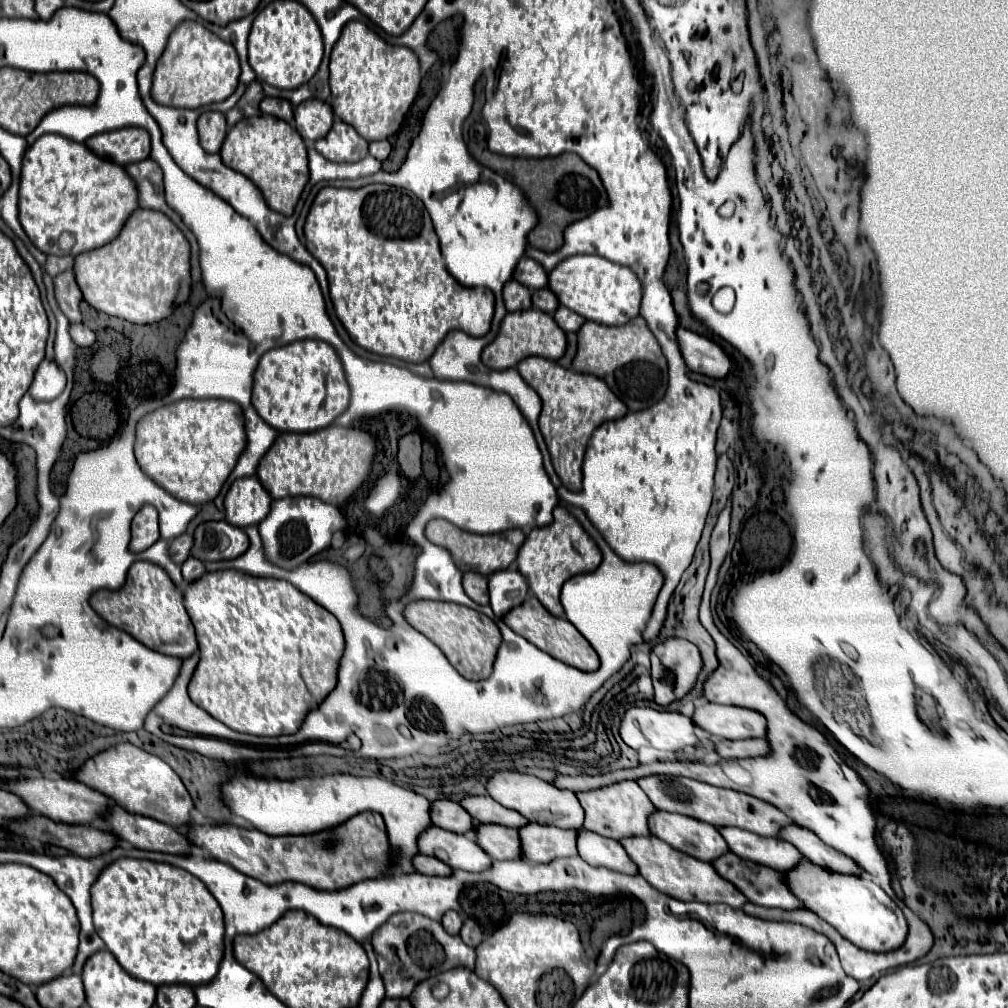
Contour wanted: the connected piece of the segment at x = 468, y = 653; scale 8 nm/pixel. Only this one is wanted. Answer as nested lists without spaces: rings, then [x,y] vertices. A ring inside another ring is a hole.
[[[419,600],[407,604],[405,618],[407,622],[411,622],[413,628],[417,628],[421,634],[425,634],[433,644],[437,644],[443,650],[443,654],[449,658],[453,668],[463,678],[485,680],[491,676],[493,662],[501,646],[501,632],[495,620],[467,606],[451,602],[431,602],[431,600]]]

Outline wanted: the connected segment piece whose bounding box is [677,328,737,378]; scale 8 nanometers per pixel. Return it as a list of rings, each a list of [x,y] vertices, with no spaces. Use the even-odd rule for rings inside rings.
[[[679,328],[677,342],[681,346],[687,366],[693,372],[699,372],[711,378],[727,378],[737,370],[737,364],[733,362],[733,358],[727,356],[727,352],[719,344],[715,344],[705,336]]]

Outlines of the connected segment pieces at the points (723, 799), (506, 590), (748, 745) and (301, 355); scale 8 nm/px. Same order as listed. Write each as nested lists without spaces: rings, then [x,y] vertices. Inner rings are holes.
[[[647,776],[637,780],[639,786],[647,792],[651,802],[665,810],[665,812],[677,812],[683,816],[691,816],[695,820],[713,824],[713,826],[737,826],[749,832],[755,832],[759,836],[777,836],[785,826],[795,826],[797,822],[791,822],[791,818],[777,810],[777,806],[769,806],[769,802],[761,802],[759,798],[753,798],[749,794],[741,794],[737,790],[725,790],[717,786],[709,786],[699,780],[691,778],[675,778],[675,776]]]
[[[515,568],[499,570],[497,574],[489,576],[489,594],[491,594],[491,608],[495,618],[501,620],[505,612],[519,606],[527,598],[529,586],[525,576]]]
[[[747,738],[747,740],[723,740],[717,744],[717,752],[721,758],[737,760],[737,758],[769,756],[771,748],[767,738]]]
[[[299,340],[263,354],[255,370],[253,406],[257,414],[279,432],[315,432],[333,424],[349,406],[351,390],[343,364],[331,344]]]

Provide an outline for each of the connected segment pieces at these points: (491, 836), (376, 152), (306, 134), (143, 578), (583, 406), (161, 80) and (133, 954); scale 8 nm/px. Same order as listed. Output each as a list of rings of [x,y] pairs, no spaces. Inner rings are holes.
[[[481,824],[475,834],[477,842],[485,848],[495,860],[519,860],[521,858],[521,840],[515,828],[505,828],[497,824]]]
[[[377,140],[377,142],[371,142],[369,144],[369,152],[371,156],[375,156],[377,160],[385,160],[389,154],[391,154],[391,142],[389,140]]]
[[[305,100],[295,108],[295,126],[305,142],[315,142],[323,138],[335,122],[335,114],[329,102]]]
[[[135,562],[123,588],[95,592],[91,596],[91,606],[103,620],[125,630],[155,652],[183,660],[199,648],[193,622],[183,606],[183,592],[175,586],[169,574],[153,562]]]
[[[529,356],[517,366],[521,378],[541,396],[543,412],[539,418],[539,428],[551,452],[551,460],[555,472],[559,474],[563,486],[571,492],[579,492],[583,488],[583,456],[587,450],[587,442],[595,428],[599,428],[607,420],[617,420],[627,414],[627,406],[601,382],[601,378],[591,374],[581,374],[575,370],[567,370],[553,360],[545,360],[541,356]]]
[[[185,20],[173,30],[165,52],[157,62],[151,96],[157,104],[173,108],[201,108],[223,102],[239,84],[239,68],[237,50],[229,42],[221,40],[203,24]]]
[[[135,858],[115,860],[101,872],[97,882],[93,884],[93,922],[97,934],[107,944],[107,950],[117,958],[125,972],[129,972],[137,980],[149,982],[153,986],[199,986],[211,982],[217,976],[219,962],[225,950],[225,924],[221,906],[213,898],[213,894],[209,894],[207,886],[201,880],[181,868]]]

